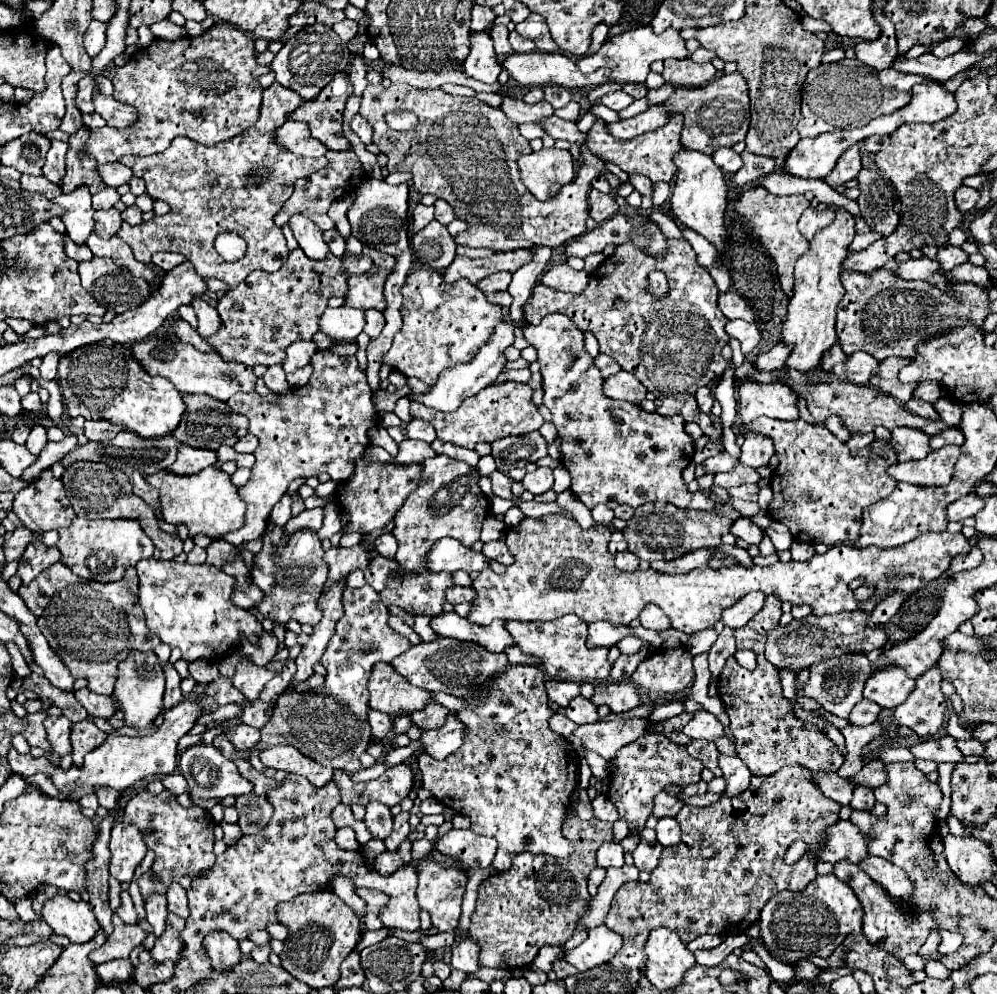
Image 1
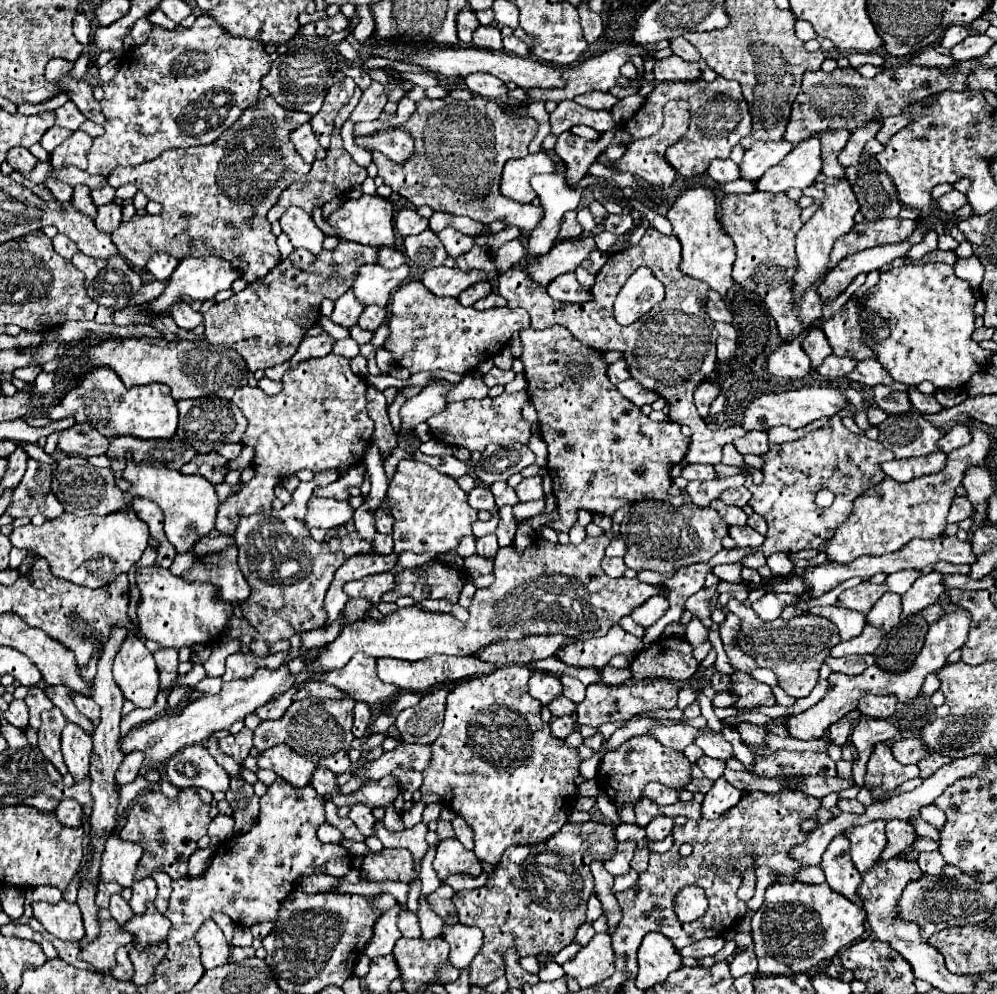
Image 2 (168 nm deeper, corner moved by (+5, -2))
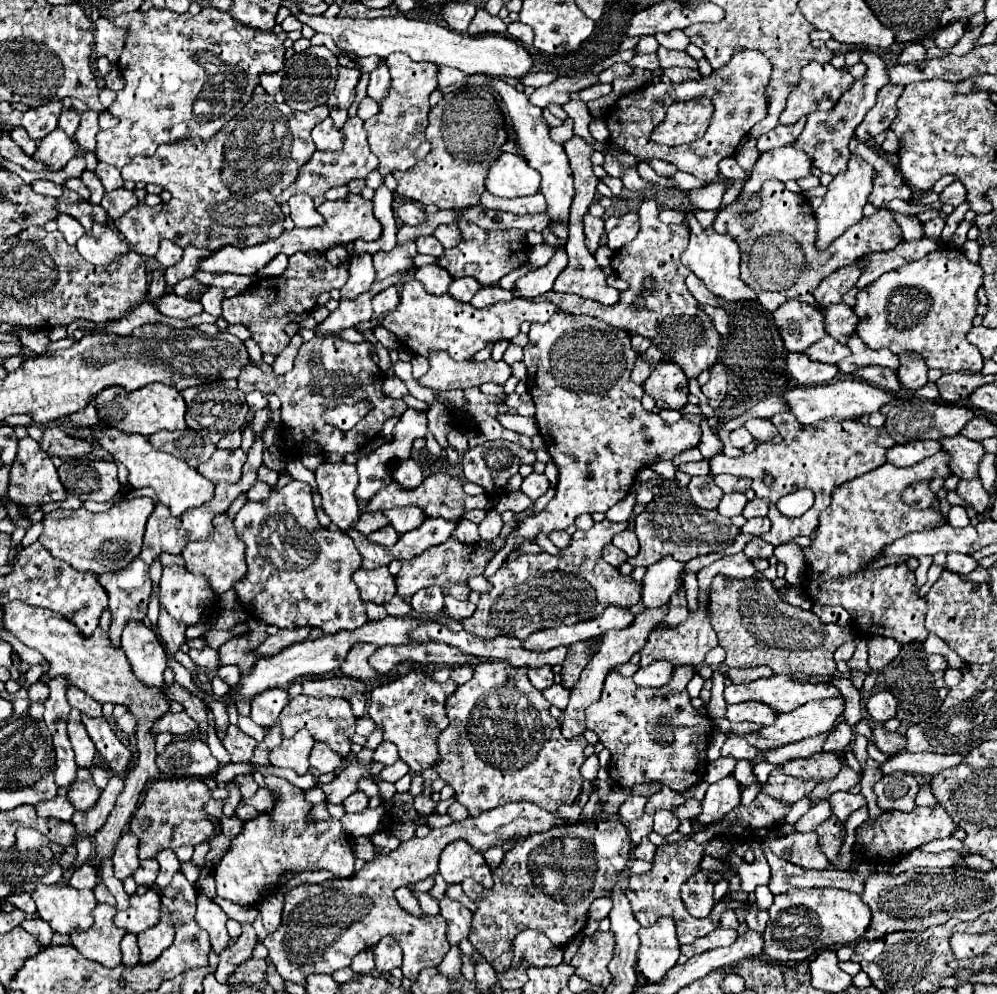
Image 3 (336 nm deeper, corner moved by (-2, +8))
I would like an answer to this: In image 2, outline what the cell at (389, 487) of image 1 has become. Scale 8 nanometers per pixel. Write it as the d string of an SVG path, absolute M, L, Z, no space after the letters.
M383 510L375 512L375 528L377 528L377 532L393 534L393 524L395 524L395 520L389 514L385 514Z

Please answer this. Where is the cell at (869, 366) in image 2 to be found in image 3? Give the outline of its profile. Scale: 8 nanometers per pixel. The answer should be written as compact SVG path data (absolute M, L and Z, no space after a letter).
M852 336L848 340L848 348L852 350L852 356L844 358L838 364L838 368L846 374L854 374L856 370L866 368L866 366L886 366L886 368L892 368L892 370L900 368L900 360L892 352L888 352L886 348L872 350L858 336Z

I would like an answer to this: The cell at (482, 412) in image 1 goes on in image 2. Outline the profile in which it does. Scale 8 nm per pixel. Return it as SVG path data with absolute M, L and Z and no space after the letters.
M521 390L517 394L501 394L497 398L481 398L481 400L461 400L449 404L441 414L435 414L427 420L433 438L447 442L449 446L463 446L467 450L483 452L487 444L509 446L513 442L527 444L531 436L531 426L521 418L521 408L529 400L527 392Z

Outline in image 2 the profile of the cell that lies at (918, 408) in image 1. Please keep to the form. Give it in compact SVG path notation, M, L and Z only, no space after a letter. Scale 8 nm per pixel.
M875 386L873 396L875 396L873 398L875 404L889 414L905 414L911 410L911 402L907 398L907 392L895 392L887 386Z

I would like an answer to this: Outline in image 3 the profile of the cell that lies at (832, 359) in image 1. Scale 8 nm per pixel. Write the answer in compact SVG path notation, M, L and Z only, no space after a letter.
M788 300L780 310L774 312L774 320L788 352L804 352L828 336L824 314L804 302Z

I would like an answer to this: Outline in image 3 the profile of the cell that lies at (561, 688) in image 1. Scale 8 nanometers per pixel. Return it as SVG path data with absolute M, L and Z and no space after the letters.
M552 666L530 668L530 670L528 670L528 678L530 678L530 682L532 682L534 688L538 688L540 692L544 692L548 686L554 684L554 672L552 672Z

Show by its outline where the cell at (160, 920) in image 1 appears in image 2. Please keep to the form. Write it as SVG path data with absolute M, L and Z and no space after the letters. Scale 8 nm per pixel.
M143 878L143 880L135 880L131 884L131 890L133 890L133 898L131 898L131 908L135 914L143 914L145 912L145 904L149 900L155 900L157 896L157 884L153 882L153 878Z

